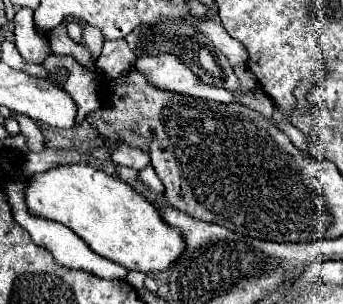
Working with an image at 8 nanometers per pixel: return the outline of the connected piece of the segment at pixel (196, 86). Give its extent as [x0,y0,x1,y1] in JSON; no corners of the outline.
[135,54,236,104]

